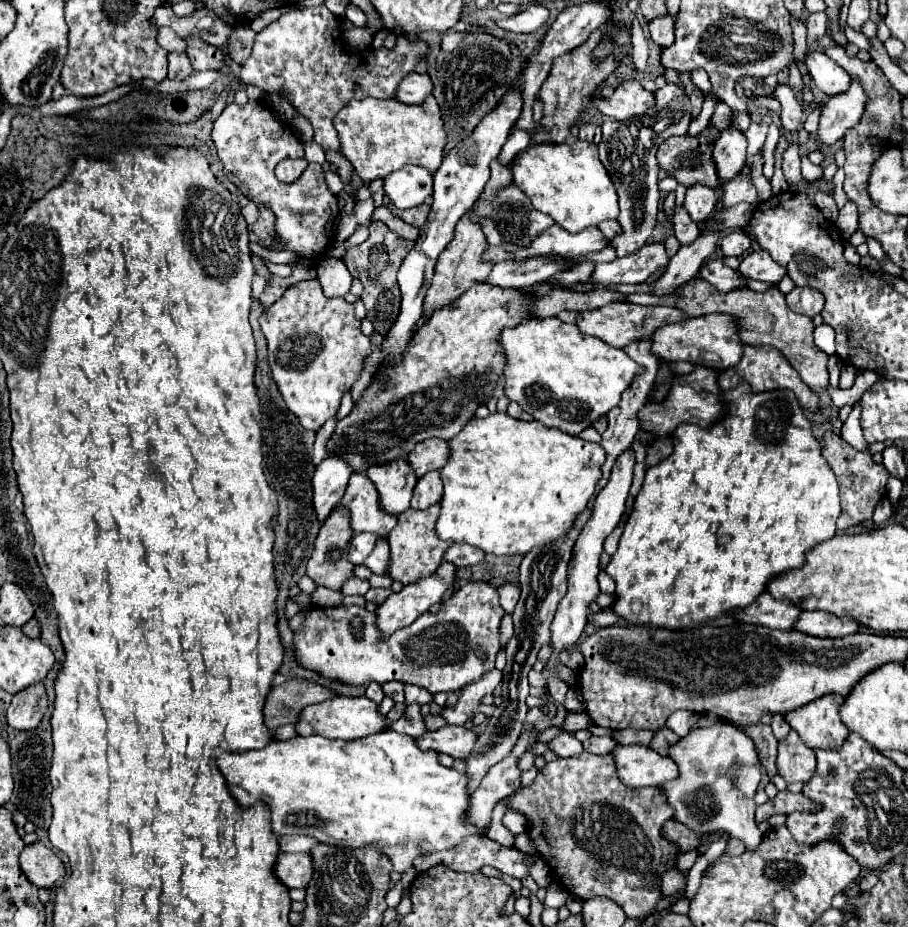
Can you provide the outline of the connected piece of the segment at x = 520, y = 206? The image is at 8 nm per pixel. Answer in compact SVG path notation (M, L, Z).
M514 184L502 188L494 202L480 202L474 210L474 218L482 224L488 242L492 246L504 246L504 250L522 250L528 246L528 242L532 242L532 238L536 238L536 234L540 234L540 230L548 230L548 226L554 224L552 218L544 212L538 212L528 202L528 196Z

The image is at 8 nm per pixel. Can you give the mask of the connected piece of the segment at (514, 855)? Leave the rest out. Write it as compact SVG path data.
M466 838L460 846L456 846L454 850L444 850L444 852L438 852L438 854L430 854L428 858L418 858L416 860L416 870L428 870L432 866L438 866L438 864L444 864L456 872L480 872L482 866L494 866L498 868L500 872L508 874L508 876L514 876L514 878L524 878L528 876L528 870L530 870L530 864L524 864L528 858L526 852L514 848L514 846L502 846L490 838Z

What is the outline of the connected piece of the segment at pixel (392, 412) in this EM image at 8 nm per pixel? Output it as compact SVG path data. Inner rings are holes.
M478 282L466 294L462 294L454 304L438 310L432 318L416 332L404 362L386 370L386 374L364 390L364 396L354 406L354 410L338 422L338 430L334 430L328 440L328 452L336 452L350 462L356 472L366 472L366 468L374 464L386 464L390 460L406 458L416 444L428 438L454 438L470 418L478 406L486 404L490 398L504 396L504 350L500 346L500 334L504 328L518 326L532 318L532 302L540 296L550 294L552 290L564 288L562 284L542 282L536 286L536 292L524 292L518 288L502 288L488 286L486 282Z

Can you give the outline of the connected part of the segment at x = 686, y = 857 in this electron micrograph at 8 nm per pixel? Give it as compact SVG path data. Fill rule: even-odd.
M690 850L690 852L682 852L680 856L678 856L676 860L676 868L680 868L680 870L690 870L692 868L692 864L696 862L696 858L698 858L700 854L698 854L698 850Z

